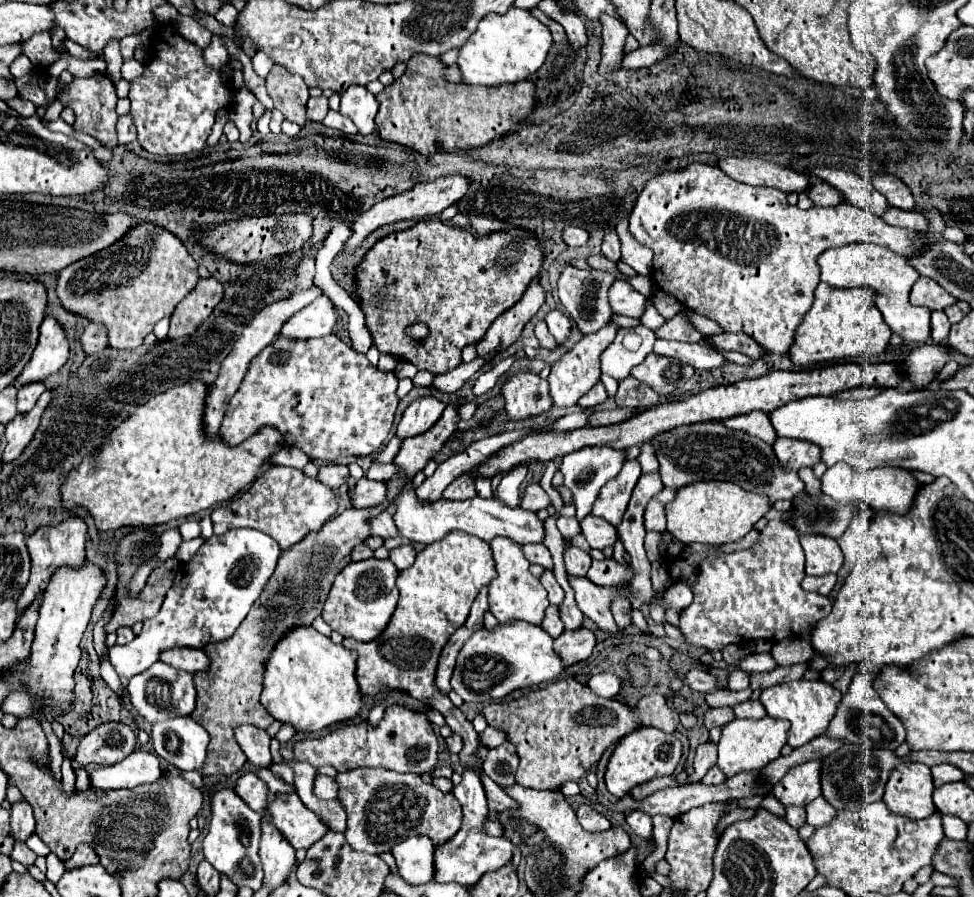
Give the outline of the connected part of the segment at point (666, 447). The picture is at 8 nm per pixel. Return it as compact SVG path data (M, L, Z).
M700 422L678 426L674 430L662 432L652 438L660 474L664 486L668 488L682 488L700 480L728 480L736 482L738 486L766 494L772 502L774 500L792 500L794 496L802 494L806 484L800 480L796 472L784 472L776 462L776 476L774 476L774 452L772 446L760 438L754 438L742 430L726 430L722 422Z

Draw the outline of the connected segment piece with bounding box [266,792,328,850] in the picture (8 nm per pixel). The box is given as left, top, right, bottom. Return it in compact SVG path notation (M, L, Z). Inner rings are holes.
M296 792L272 794L266 810L270 814L270 822L296 850L306 850L310 844L318 842L328 830L320 816L302 804Z

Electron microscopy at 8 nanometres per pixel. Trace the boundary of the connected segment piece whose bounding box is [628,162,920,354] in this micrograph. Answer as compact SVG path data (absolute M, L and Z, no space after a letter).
M692 162L686 168L680 170L670 170L670 172L662 172L658 176L654 176L652 180L646 182L642 194L638 196L632 214L630 214L630 224L628 224L628 232L634 236L636 242L648 246L654 252L656 258L656 284L660 290L672 294L674 298L678 298L684 306L692 308L694 312L718 322L722 326L724 332L744 332L750 338L754 338L766 352L774 352L774 354L788 354L790 346L794 344L796 338L796 328L802 322L802 316L806 316L806 312L810 310L810 304L814 300L814 290L820 282L820 272L818 272L818 264L816 258L818 254L822 254L828 248L836 248L842 244L850 244L850 242L872 242L872 244L880 244L886 246L890 250L894 250L900 256L908 256L912 252L918 252L920 248L920 240L914 232L906 230L906 228L894 228L884 224L878 216L872 216L860 208L854 208L854 204L838 204L838 206L830 206L830 208L820 208L814 206L810 210L800 210L798 206L790 206L786 202L786 194L778 192L776 188L766 188L766 186L750 186L750 184L742 184L734 178L730 178L728 174L724 174L718 166L710 166L710 164L702 164L702 162Z

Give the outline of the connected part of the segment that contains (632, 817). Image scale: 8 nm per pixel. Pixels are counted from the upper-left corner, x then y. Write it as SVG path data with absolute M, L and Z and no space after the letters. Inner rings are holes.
M634 810L632 814L626 816L626 822L628 822L628 826L630 826L640 838L652 842L652 838L654 838L654 832L652 832L652 830L654 830L652 816L648 816L646 812L638 812L638 810Z

